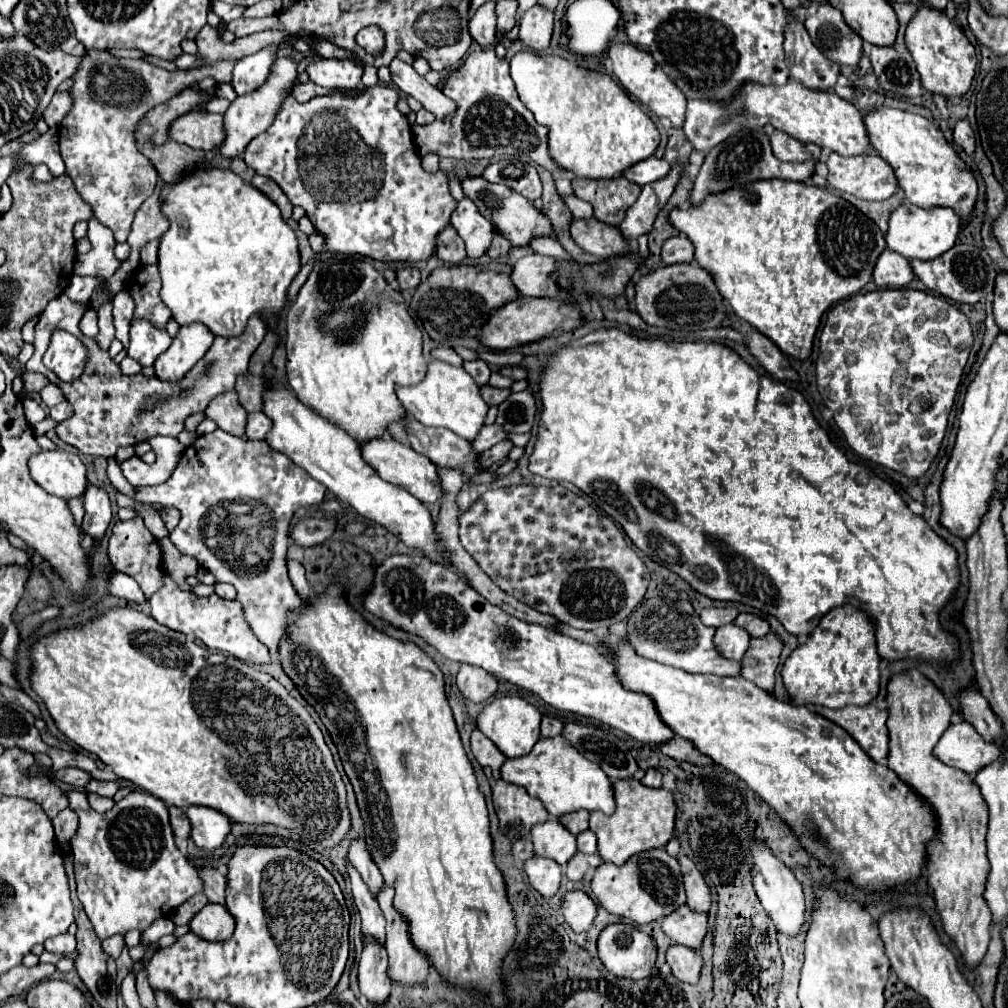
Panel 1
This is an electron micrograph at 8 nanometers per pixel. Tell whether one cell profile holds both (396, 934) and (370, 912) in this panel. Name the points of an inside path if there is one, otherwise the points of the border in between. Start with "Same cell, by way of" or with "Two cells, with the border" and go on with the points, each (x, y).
Two cells, with the border (376, 897), (377, 902), (379, 903), (379, 906), (381, 907), (382, 913), (384, 914), (386, 920), (387, 929), (386, 942), (384, 946)

